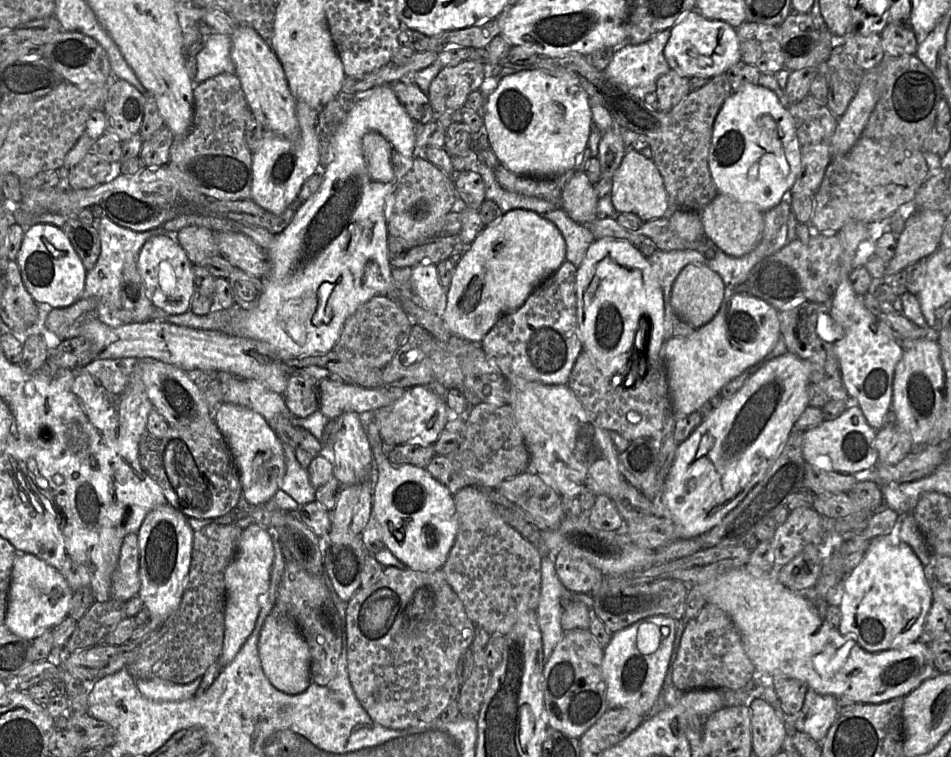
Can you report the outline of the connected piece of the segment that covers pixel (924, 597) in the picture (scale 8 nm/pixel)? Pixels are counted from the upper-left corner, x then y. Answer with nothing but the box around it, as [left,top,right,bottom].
[838,535,933,653]

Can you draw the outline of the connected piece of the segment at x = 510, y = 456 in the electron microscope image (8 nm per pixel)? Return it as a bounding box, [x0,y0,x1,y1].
[425,402,530,496]

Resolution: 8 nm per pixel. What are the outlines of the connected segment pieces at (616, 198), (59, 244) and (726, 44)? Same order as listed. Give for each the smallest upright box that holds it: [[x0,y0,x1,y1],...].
[[610,149,670,222],[15,224,88,308],[664,9,741,77]]

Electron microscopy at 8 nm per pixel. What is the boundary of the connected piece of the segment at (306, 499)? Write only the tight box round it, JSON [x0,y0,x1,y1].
[280,443,316,507]

